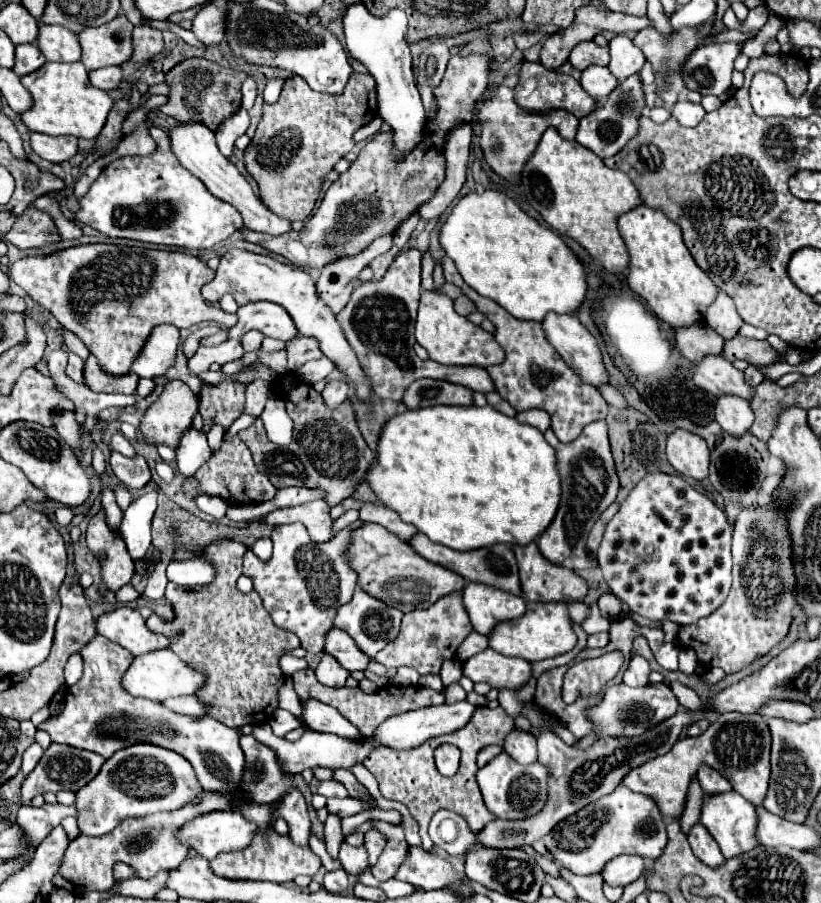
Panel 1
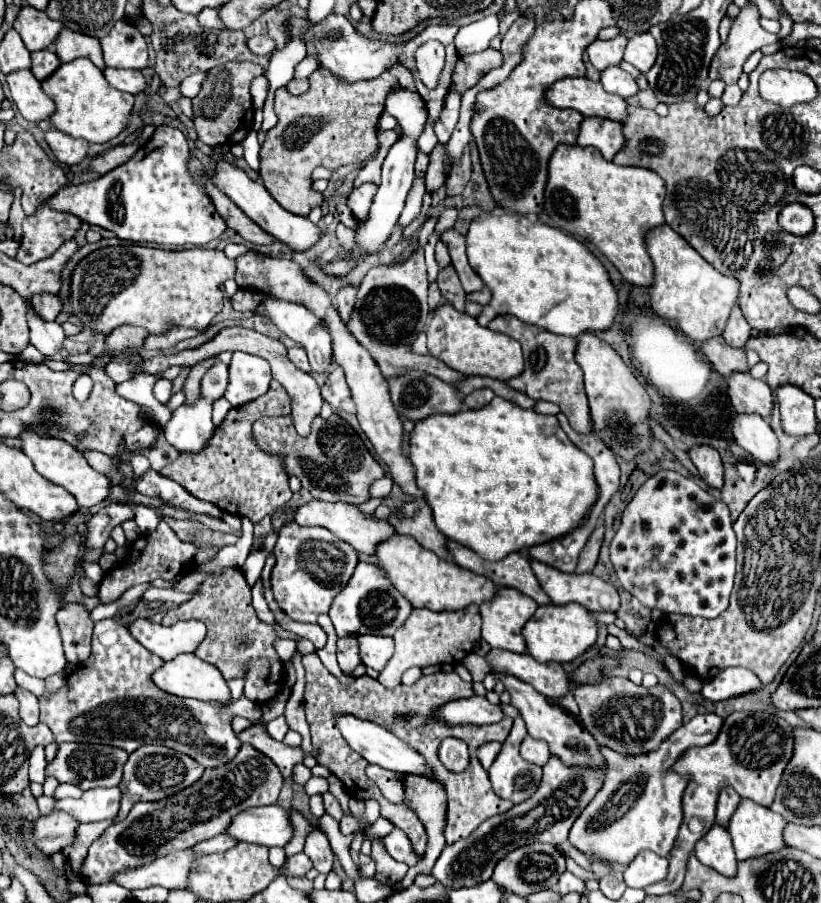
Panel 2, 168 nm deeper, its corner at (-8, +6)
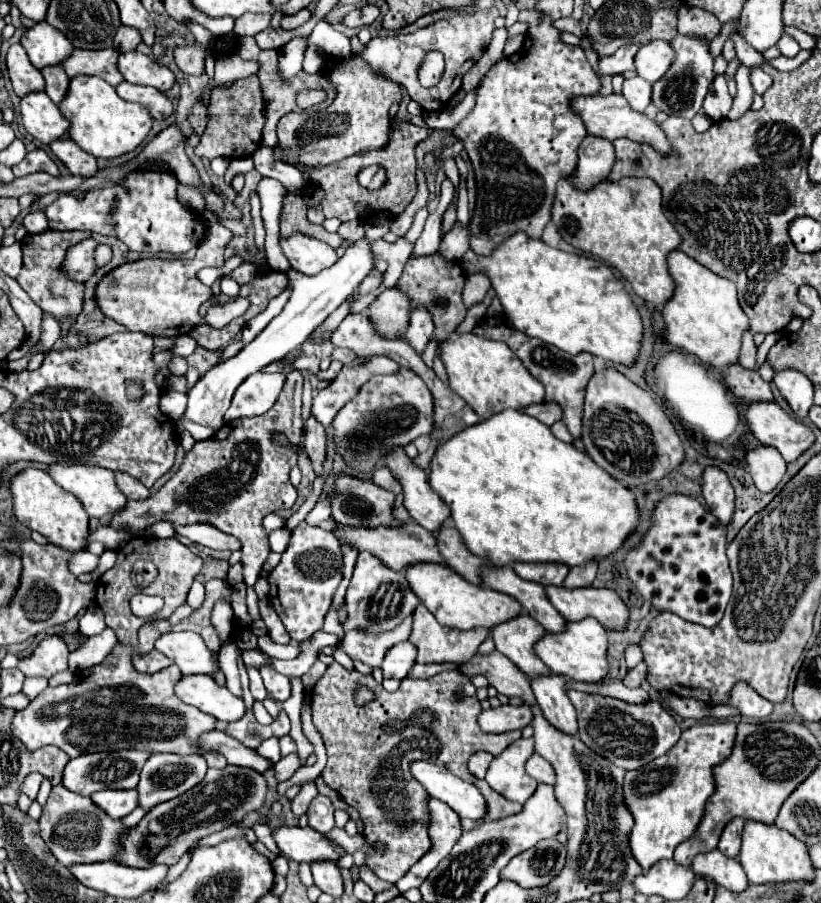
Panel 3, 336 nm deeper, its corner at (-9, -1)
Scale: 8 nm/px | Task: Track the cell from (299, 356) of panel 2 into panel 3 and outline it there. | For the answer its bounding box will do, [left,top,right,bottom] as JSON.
[112,370,302,586]

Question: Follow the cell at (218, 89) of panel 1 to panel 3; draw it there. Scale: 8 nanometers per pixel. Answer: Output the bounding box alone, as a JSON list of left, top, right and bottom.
[195,76,264,158]

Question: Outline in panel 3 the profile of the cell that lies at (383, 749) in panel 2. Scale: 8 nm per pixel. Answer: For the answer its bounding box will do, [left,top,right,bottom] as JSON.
[412,762,486,820]

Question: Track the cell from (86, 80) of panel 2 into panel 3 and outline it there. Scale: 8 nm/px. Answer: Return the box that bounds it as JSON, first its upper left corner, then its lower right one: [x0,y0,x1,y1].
[60,76,152,160]

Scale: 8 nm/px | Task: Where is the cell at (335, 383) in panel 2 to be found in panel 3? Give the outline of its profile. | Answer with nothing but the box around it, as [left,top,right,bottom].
[312,356,400,426]

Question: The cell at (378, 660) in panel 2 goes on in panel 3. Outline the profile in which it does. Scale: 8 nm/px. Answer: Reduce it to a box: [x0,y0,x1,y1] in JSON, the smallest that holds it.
[382,642,416,680]

